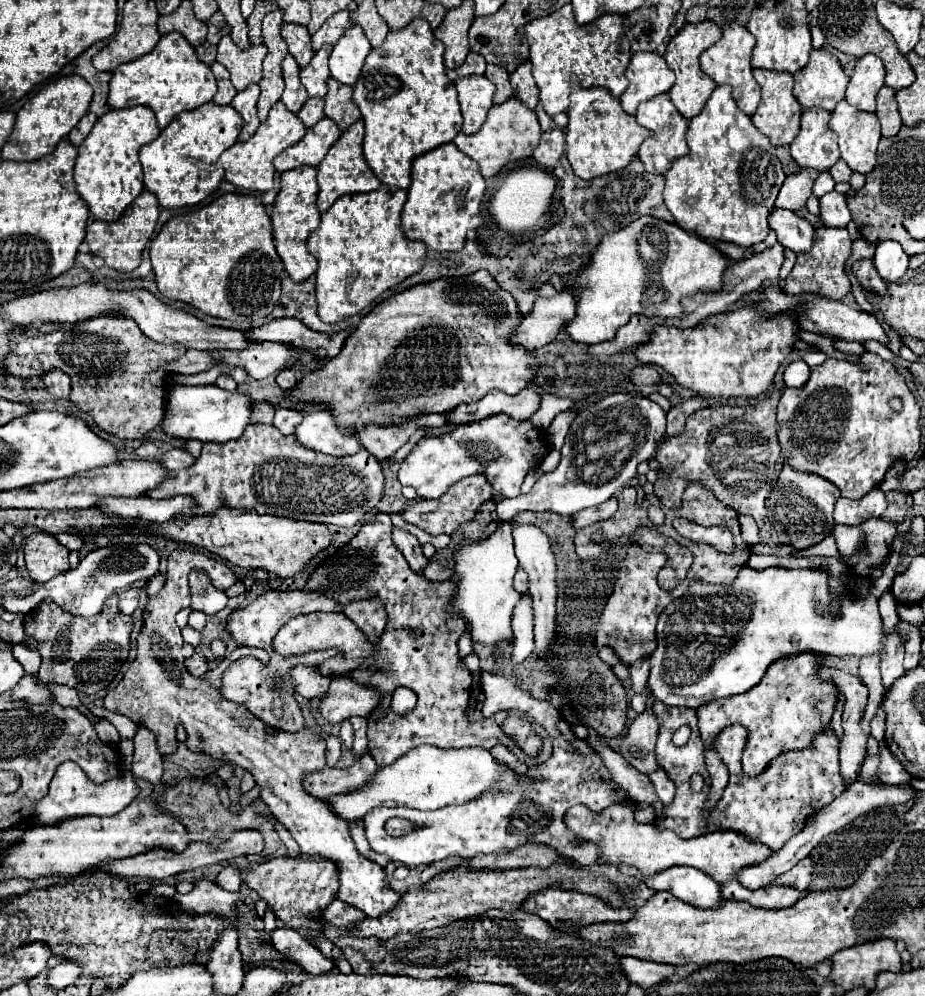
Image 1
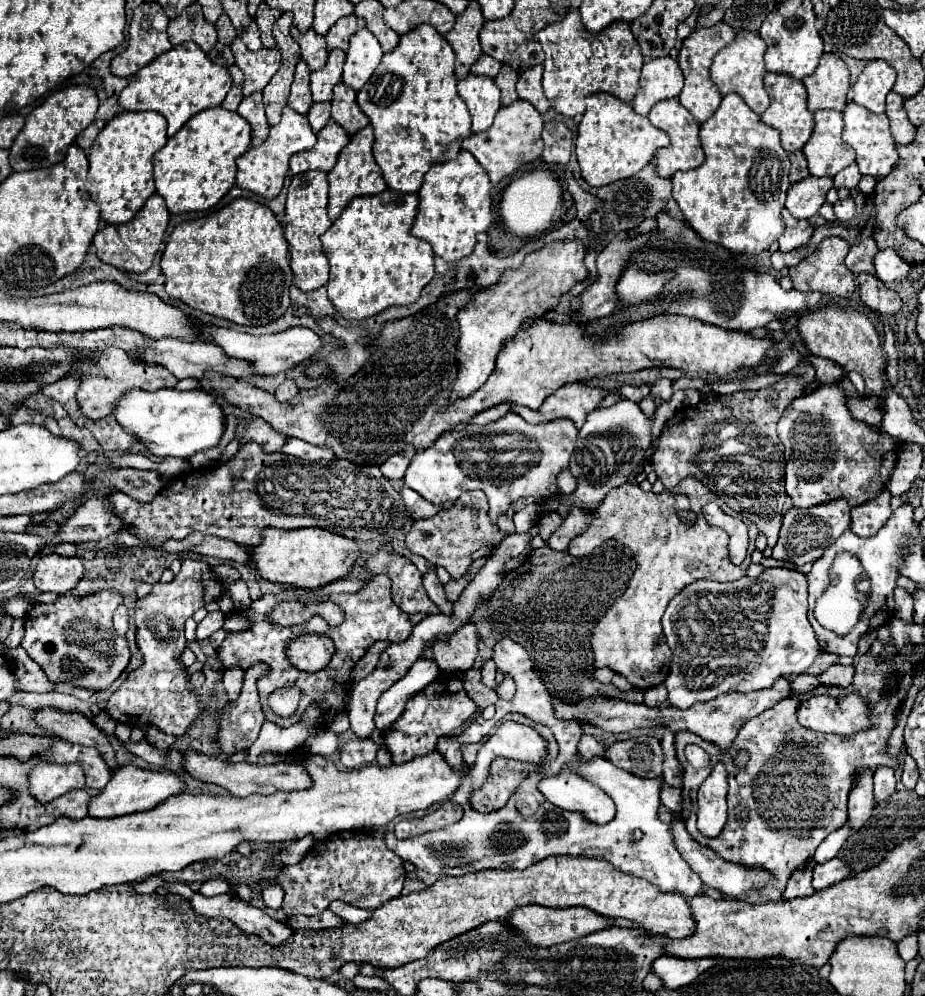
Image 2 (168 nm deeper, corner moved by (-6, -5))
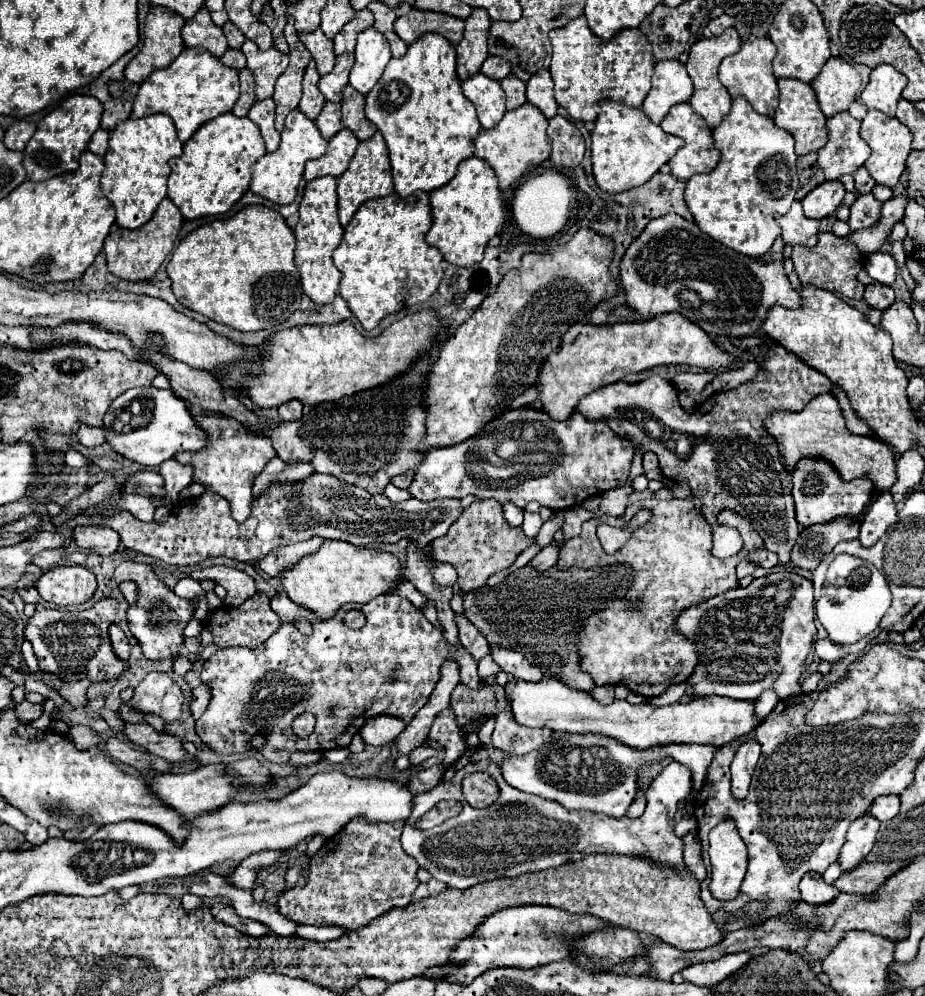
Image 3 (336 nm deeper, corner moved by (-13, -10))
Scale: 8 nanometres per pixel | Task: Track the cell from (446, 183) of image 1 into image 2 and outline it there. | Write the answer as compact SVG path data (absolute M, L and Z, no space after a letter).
M460 151L454 161L438 163L426 173L418 191L420 209L412 225L412 235L426 239L438 257L458 261L474 251L476 235L492 225L492 183L480 163L468 151Z

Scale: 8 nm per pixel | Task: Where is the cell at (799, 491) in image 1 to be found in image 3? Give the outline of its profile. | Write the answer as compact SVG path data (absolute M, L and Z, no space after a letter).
M839 516L839 520L833 520L831 524L813 524L811 528L803 528L799 534L799 540L795 542L795 548L791 550L791 564L799 566L803 570L815 570L825 554L829 554L839 542L843 540L855 540L859 536L859 520L849 516Z

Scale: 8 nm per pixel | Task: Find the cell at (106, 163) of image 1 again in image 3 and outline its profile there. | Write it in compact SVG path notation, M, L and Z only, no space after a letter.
M151 114L145 118L127 118L111 130L109 150L103 156L105 170L101 174L101 192L117 210L117 224L121 228L139 228L153 216L159 202L167 196L169 158L183 152L177 140L175 124L165 114Z

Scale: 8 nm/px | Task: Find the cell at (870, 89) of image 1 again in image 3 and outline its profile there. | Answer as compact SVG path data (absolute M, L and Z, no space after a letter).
M881 64L873 68L869 76L869 84L861 92L861 100L867 108L879 110L887 116L895 116L895 108L905 86L907 86L907 78L901 72L897 72L889 64Z

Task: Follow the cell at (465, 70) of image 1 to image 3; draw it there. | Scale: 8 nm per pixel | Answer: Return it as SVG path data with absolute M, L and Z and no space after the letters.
M489 56L483 66L481 66L481 72L493 80L503 80L509 72L511 72L511 64L503 58L497 58L497 56Z

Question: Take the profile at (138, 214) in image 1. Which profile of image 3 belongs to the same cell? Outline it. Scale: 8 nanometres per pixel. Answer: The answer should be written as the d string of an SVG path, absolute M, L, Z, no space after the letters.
M165 198L157 206L153 218L145 226L141 226L137 230L113 228L105 240L105 246L103 246L109 272L123 278L123 280L133 280L133 282L151 280L155 276L155 272L159 270L161 262L165 260L165 256L173 250L173 244L179 236L181 224L183 224L183 216L181 216L179 208L169 198Z

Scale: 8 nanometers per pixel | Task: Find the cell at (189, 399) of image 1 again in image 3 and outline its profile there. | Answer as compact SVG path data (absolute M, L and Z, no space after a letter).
M153 386L131 388L117 396L105 416L103 428L115 452L145 466L161 466L179 452L199 452L207 444L207 436L201 432L203 428L195 422L185 400L179 400L171 390L157 390Z

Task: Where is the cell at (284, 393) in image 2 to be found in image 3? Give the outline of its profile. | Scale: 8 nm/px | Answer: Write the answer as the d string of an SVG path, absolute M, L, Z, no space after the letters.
M289 400L287 404L279 406L279 416L283 420L297 420L303 414L303 404L299 400Z

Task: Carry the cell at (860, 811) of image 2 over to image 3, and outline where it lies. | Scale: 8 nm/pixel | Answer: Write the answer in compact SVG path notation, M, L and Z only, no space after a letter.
M865 812L863 816L851 822L847 832L847 842L843 844L839 854L839 864L843 870L859 866L859 862L871 852L877 830L879 830L879 820L871 812Z

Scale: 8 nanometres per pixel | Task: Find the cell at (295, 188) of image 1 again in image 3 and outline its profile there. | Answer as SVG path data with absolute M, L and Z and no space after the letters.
M323 176L307 182L303 190L303 198L299 204L299 222L295 226L295 266L301 274L303 292L315 304L329 304L337 296L337 286L341 274L337 272L331 254L339 246L343 236L343 226L337 218L337 180L333 176Z

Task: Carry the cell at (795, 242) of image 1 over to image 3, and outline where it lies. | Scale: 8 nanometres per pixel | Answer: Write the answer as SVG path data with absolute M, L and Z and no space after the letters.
M795 200L785 216L779 216L779 226L783 230L783 242L787 246L815 246L817 244L817 232L819 232L819 220L811 220L803 216L801 202Z

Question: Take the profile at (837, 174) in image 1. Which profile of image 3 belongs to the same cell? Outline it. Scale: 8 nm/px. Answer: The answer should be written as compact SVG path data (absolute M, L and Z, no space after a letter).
M861 166L861 168L853 174L853 178L855 178L855 188L859 190L859 194L867 194L867 192L871 192L871 188L875 186L875 180L869 176L869 172L867 172L865 166Z

